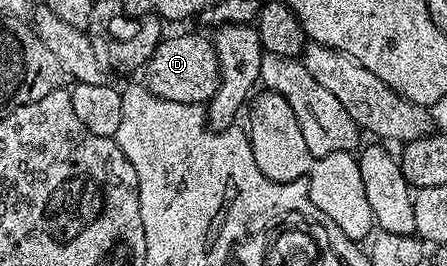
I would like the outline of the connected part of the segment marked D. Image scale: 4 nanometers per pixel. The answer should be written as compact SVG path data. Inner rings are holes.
M173 35L162 38L143 68L143 85L155 97L180 103L208 104L221 80L219 57L212 42L201 35Z

